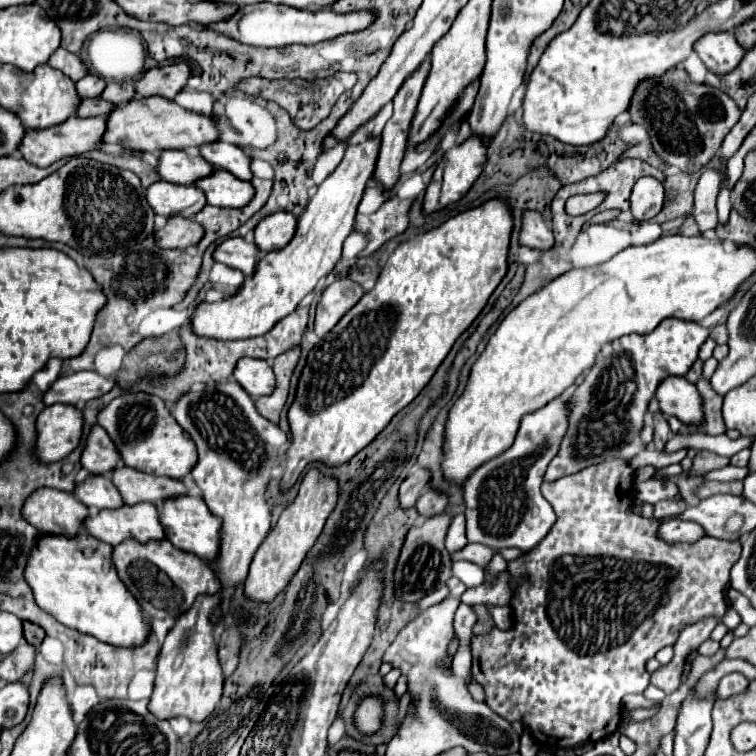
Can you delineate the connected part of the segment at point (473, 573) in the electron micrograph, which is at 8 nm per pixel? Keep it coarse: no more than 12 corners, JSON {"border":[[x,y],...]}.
{"border":[[466,560],[452,566],[452,574],[468,588],[480,586],[484,570]]}

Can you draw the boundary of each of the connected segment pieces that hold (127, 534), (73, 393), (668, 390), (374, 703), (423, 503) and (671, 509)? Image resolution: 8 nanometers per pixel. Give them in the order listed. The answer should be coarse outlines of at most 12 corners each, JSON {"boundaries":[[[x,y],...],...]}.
{"boundaries":[[[158,506],[100,510],[88,534],[112,546],[166,536]],[[96,372],[60,376],[44,404],[82,406],[110,392],[116,376]],[[668,376],[656,392],[664,416],[702,426],[696,386]],[[366,694],[354,728],[372,736],[384,726],[382,698]],[[428,488],[418,498],[422,516],[442,514],[448,496],[436,488]],[[658,502],[654,518],[678,516],[686,510],[684,502]]]}

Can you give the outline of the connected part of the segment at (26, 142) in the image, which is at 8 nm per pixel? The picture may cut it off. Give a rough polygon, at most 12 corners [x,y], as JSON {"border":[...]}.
{"border":[[106,118],[28,130],[20,154],[40,168],[98,150]]}

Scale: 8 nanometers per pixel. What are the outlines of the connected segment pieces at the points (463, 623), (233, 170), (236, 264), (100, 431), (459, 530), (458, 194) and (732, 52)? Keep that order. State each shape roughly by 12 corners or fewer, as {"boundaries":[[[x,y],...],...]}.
{"boundaries":[[[460,604],[454,616],[454,632],[468,646],[468,636],[476,624],[472,606]],[[214,142],[200,154],[216,168],[250,182],[250,156],[234,144]],[[228,238],[214,260],[252,276],[260,250],[244,238]],[[94,426],[82,454],[90,474],[114,472],[118,456],[108,432]],[[456,516],[448,528],[446,548],[450,554],[468,544],[464,516]],[[482,136],[450,148],[426,188],[424,212],[460,200],[488,158]],[[732,32],[706,34],[694,50],[712,74],[732,72],[744,48]]]}

